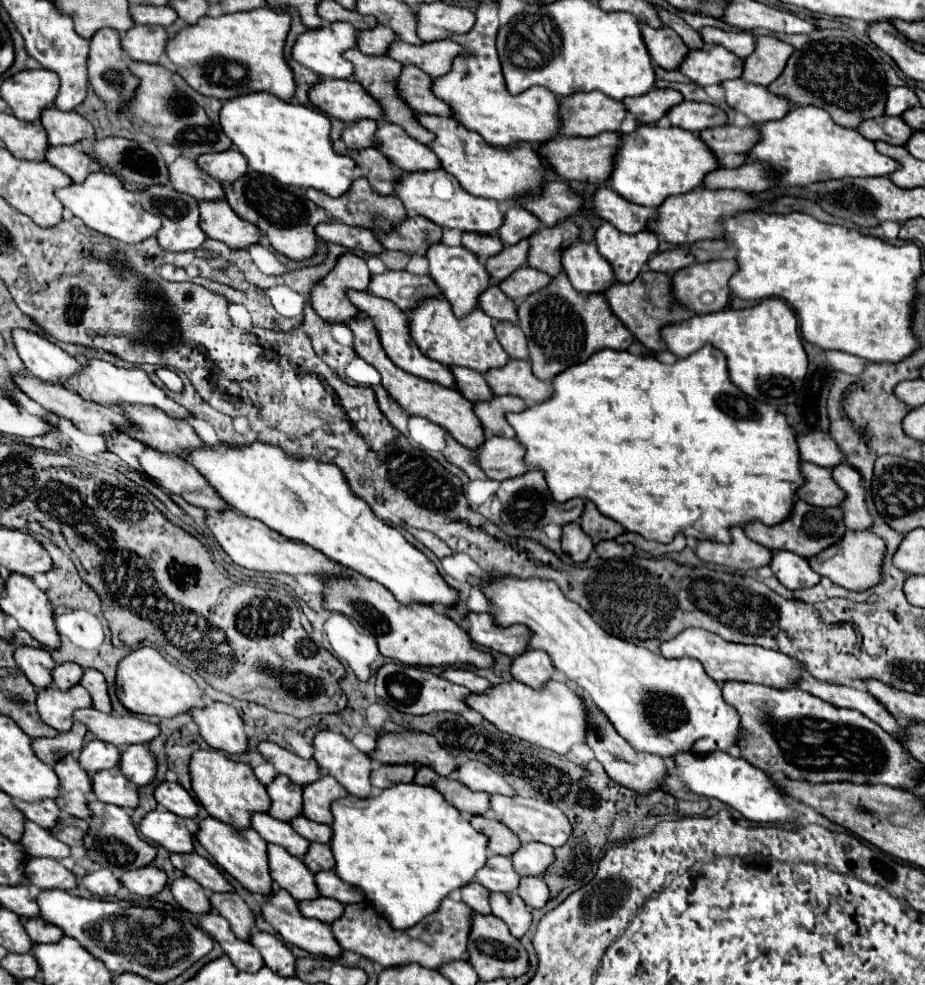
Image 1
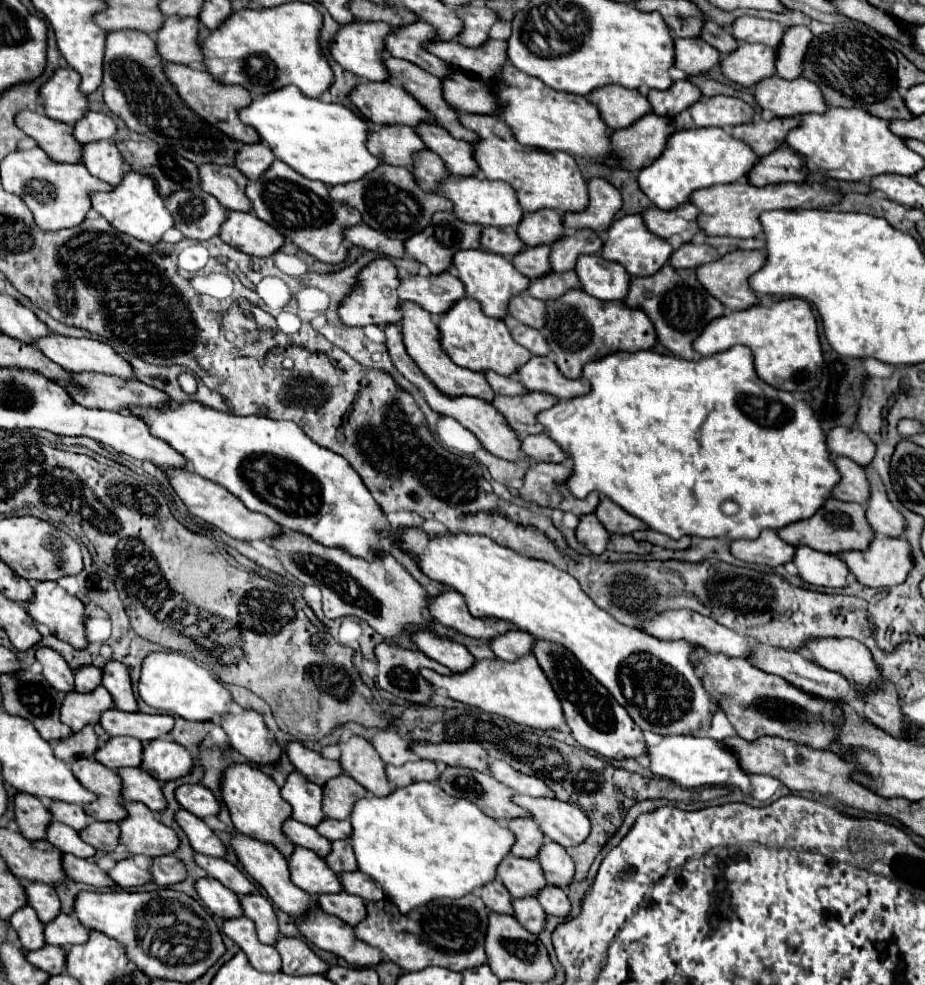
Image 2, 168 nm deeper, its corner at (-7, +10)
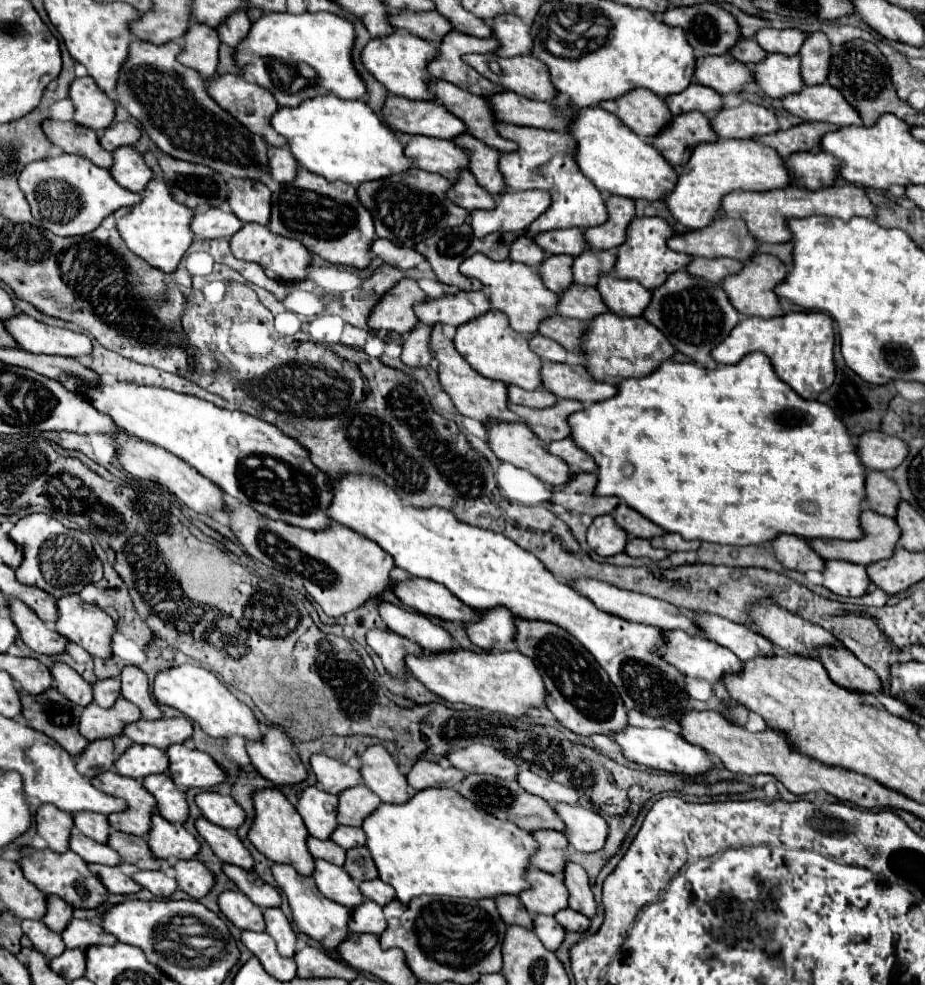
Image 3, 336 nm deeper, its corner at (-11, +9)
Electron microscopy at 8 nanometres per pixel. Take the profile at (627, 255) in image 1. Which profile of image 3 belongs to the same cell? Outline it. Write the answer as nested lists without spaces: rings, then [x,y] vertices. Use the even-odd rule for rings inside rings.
[[[637,217],[637,219],[633,219],[627,227],[625,243],[619,245],[619,255],[617,255],[617,261],[613,267],[613,275],[619,279],[635,279],[647,289],[655,289],[661,283],[665,283],[665,279],[671,273],[683,269],[691,261],[689,255],[675,253],[667,247],[667,239],[673,233],[675,231],[661,217]]]

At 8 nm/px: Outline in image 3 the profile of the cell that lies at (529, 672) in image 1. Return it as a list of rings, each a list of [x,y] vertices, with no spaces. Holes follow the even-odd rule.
[[[505,607],[487,611],[481,621],[465,629],[471,643],[483,651],[505,651],[515,643],[515,617]]]

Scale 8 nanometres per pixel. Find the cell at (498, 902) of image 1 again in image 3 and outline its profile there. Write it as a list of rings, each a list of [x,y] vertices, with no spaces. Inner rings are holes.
[[[533,915],[533,931],[549,951],[555,951],[565,937],[565,929],[547,915]]]

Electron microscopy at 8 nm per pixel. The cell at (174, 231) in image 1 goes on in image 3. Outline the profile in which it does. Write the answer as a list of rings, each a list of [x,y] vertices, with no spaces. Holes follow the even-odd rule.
[[[195,207],[191,231],[199,239],[219,239],[219,237],[233,237],[243,223],[231,213],[223,211],[221,207]]]

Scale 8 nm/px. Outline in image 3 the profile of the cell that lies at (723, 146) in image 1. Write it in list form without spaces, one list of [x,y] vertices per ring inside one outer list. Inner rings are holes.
[[[809,121],[809,123],[793,125],[787,131],[777,131],[775,135],[763,135],[757,141],[761,141],[763,145],[773,147],[779,153],[779,157],[787,159],[795,151],[813,151],[813,149],[817,149],[821,137],[827,131],[833,131],[833,129],[837,129],[837,127],[831,125],[831,123],[813,123],[813,121]]]

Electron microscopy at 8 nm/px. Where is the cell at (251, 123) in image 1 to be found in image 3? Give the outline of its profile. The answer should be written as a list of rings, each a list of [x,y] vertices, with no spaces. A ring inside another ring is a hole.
[[[321,95],[321,97],[315,97],[315,99],[305,99],[305,103],[303,103],[303,105],[297,105],[297,107],[279,107],[279,109],[275,111],[275,115],[271,117],[271,127],[273,127],[279,135],[283,135],[283,137],[287,139],[287,147],[289,147],[289,151],[295,155],[295,159],[297,159],[297,163],[299,163],[301,167],[305,167],[307,171],[311,171],[311,173],[315,173],[315,175],[323,175],[323,177],[329,179],[329,181],[343,181],[343,183],[351,183],[351,185],[361,185],[361,183],[365,183],[365,181],[383,179],[383,177],[387,177],[387,175],[401,173],[401,171],[405,171],[405,169],[411,167],[411,159],[407,159],[407,157],[403,155],[403,145],[401,145],[401,141],[399,141],[399,139],[393,135],[393,131],[379,119],[379,115],[373,113],[373,111],[367,107],[367,103],[363,103],[363,101],[345,101],[345,99],[339,99],[339,97],[335,97],[335,95]]]

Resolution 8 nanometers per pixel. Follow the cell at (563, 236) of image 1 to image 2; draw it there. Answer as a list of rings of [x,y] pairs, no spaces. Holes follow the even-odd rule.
[[[579,230],[573,236],[565,236],[551,244],[551,266],[555,272],[575,270],[581,254],[599,254],[603,240],[591,230]]]

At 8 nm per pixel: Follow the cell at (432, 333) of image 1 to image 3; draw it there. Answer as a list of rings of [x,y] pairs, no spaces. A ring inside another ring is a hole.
[[[491,309],[481,317],[459,325],[453,343],[461,357],[483,377],[511,383],[523,389],[535,389],[541,385],[541,359],[527,347],[527,339],[509,327],[507,315],[503,315],[501,311]]]

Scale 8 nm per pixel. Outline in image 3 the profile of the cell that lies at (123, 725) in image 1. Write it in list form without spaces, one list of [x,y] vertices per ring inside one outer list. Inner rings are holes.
[[[161,717],[157,721],[139,719],[135,723],[127,723],[123,727],[123,735],[127,735],[133,743],[153,745],[157,749],[167,749],[173,743],[183,743],[191,737],[193,727],[185,717]]]

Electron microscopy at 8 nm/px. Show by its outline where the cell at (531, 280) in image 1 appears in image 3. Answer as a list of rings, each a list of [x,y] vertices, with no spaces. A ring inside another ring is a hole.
[[[573,283],[569,289],[559,293],[557,313],[563,317],[589,321],[591,317],[605,313],[605,311],[607,311],[607,307],[595,287]]]

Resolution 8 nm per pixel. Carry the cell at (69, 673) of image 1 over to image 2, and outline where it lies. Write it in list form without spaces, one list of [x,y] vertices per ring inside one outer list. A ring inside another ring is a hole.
[[[83,666],[75,674],[75,688],[77,692],[93,692],[97,686],[101,686],[103,680],[103,670],[95,666]]]

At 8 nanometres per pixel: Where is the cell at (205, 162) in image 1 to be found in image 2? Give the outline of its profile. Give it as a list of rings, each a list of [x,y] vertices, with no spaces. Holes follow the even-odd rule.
[[[257,142],[257,144],[245,144],[239,150],[239,158],[235,162],[235,166],[239,170],[243,170],[243,174],[247,174],[249,180],[257,180],[261,174],[265,174],[271,166],[271,162],[275,160],[273,152],[269,146],[265,146],[265,142]]]

